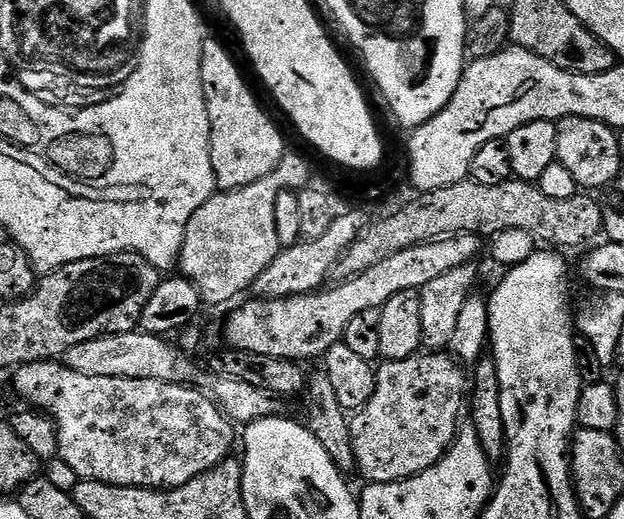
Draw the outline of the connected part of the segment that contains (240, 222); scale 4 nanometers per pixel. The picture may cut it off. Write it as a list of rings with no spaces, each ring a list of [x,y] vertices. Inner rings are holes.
[[[292,150],[285,151],[278,166],[266,178],[258,178],[258,182],[250,182],[250,186],[217,191],[196,211],[194,218],[186,226],[186,238],[182,242],[182,250],[178,261],[179,275],[188,280],[198,290],[201,301],[208,304],[231,305],[235,296],[243,297],[252,287],[252,283],[274,262],[276,253],[280,251],[278,230],[274,230],[274,202],[284,192],[296,192],[309,187],[312,172],[308,164]]]

